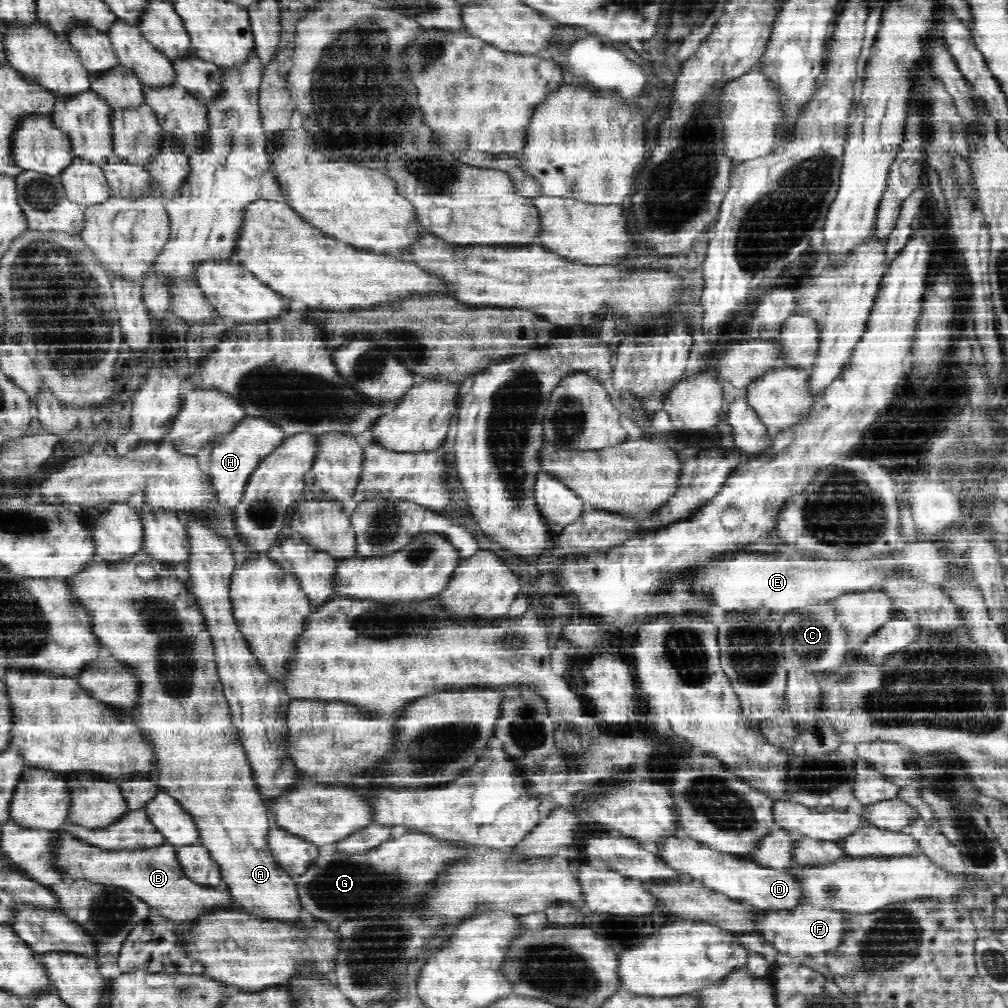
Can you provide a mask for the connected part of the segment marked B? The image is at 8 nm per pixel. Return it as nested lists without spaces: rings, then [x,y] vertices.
[[[66,832],[62,838],[59,851],[60,865],[67,879],[79,879],[86,877],[92,881],[104,881],[108,884],[120,884],[136,892],[144,902],[150,906],[158,906],[160,912],[164,912],[168,918],[190,922],[199,922],[200,918],[224,910],[244,910],[244,905],[238,903],[238,899],[227,888],[216,888],[216,885],[200,884],[186,876],[183,866],[178,858],[177,847],[172,844],[164,844],[152,850],[142,852],[104,852],[100,848],[80,842]]]

